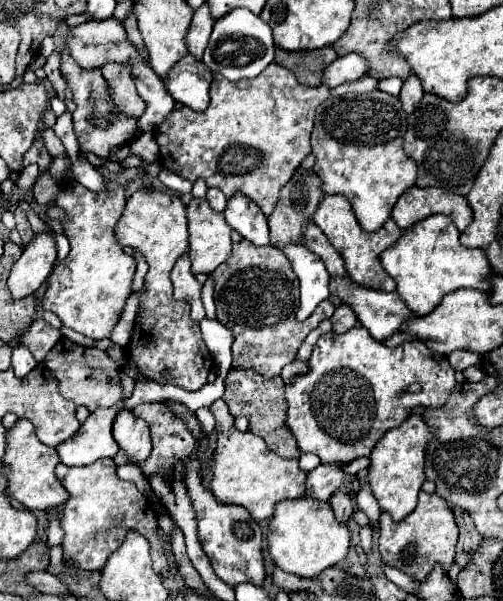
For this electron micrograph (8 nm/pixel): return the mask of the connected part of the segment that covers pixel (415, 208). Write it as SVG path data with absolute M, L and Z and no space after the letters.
M411 186L399 196L393 208L393 220L401 230L433 214L449 216L459 228L459 232L463 232L473 220L473 210L467 198L449 190L441 190L441 188Z

